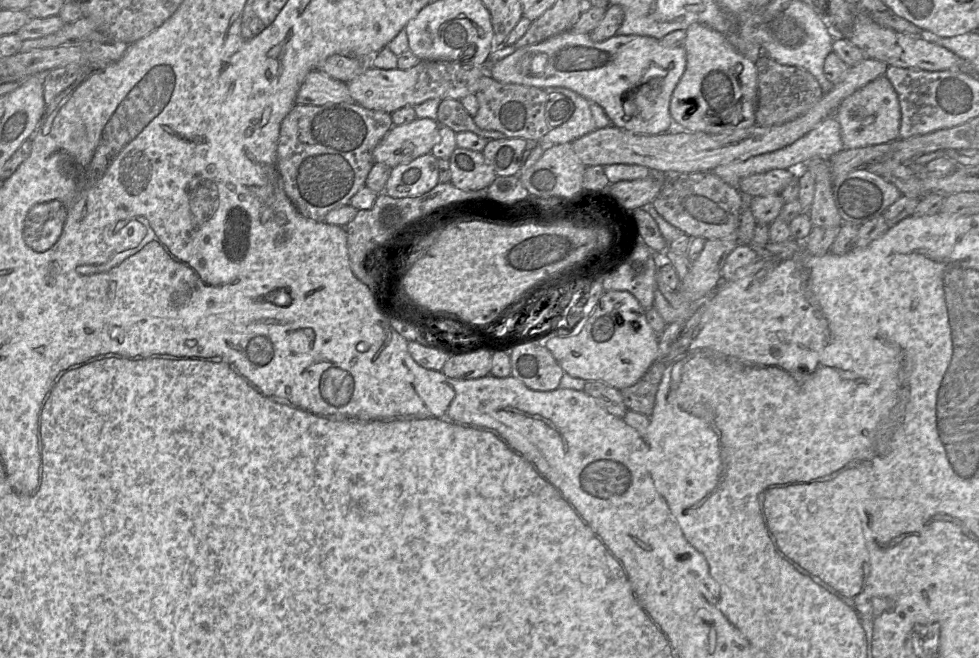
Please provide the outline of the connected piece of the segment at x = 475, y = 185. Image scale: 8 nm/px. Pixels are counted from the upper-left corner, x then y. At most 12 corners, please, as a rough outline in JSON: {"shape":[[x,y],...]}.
{"shape":[[456,147],[450,183],[464,191],[496,178],[482,152]]}

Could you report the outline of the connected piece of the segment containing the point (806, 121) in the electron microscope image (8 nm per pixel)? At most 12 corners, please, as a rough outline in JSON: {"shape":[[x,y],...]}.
{"shape":[[865,58],[804,115],[731,134],[609,125],[571,142],[588,166],[712,172],[806,135],[888,65]]}

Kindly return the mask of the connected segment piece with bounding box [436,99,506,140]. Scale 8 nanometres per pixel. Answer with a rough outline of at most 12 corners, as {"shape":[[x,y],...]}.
{"shape":[[443,99],[437,122],[487,140],[505,134],[479,128],[459,100]]}

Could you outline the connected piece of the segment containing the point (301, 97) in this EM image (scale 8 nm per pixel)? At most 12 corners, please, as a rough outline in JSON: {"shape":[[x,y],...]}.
{"shape":[[310,71],[295,103],[354,102],[347,83]]}

